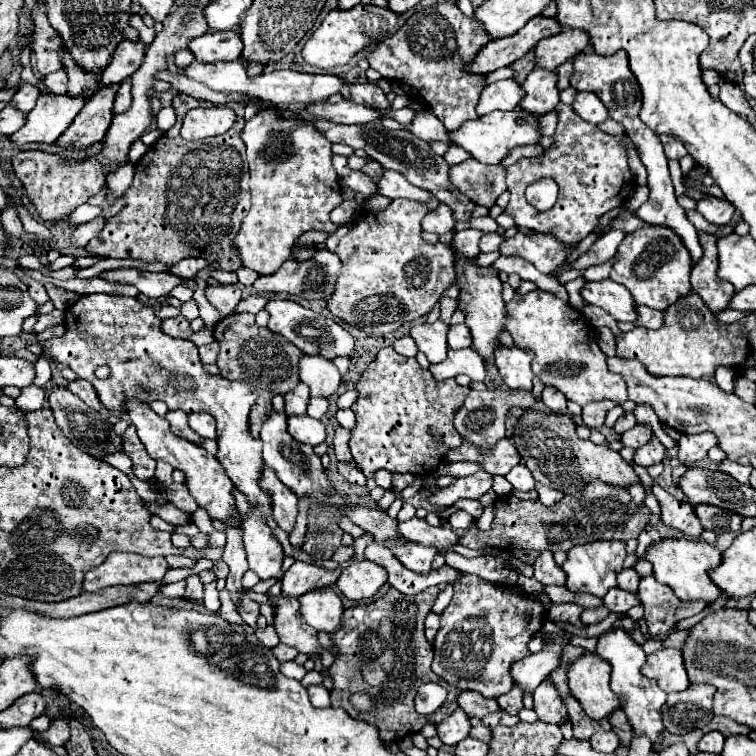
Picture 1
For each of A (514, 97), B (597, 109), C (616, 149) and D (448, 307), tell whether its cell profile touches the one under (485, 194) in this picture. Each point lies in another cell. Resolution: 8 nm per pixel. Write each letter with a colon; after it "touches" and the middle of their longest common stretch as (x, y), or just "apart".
A: apart
B: apart
C: touches (505, 179)
D: apart

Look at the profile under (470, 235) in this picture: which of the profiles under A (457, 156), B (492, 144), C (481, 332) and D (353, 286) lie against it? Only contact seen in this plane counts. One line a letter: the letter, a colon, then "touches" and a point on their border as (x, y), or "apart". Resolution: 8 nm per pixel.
A: apart
B: apart
C: touches (464, 258)
D: touches (453, 248)

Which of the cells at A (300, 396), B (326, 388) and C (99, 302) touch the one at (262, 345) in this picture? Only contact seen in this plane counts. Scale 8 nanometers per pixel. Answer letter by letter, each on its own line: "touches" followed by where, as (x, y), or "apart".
A: touches (292, 389)
B: touches (298, 368)
C: touches (253, 402)

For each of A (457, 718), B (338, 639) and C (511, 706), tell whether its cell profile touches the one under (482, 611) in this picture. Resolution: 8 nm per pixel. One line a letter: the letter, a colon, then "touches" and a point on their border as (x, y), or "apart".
A: apart
B: touches (437, 674)
C: touches (506, 693)

